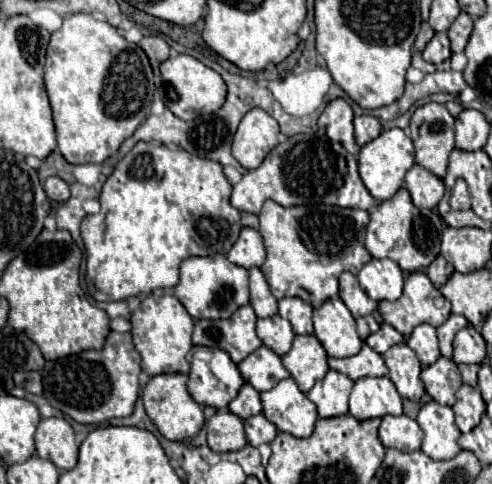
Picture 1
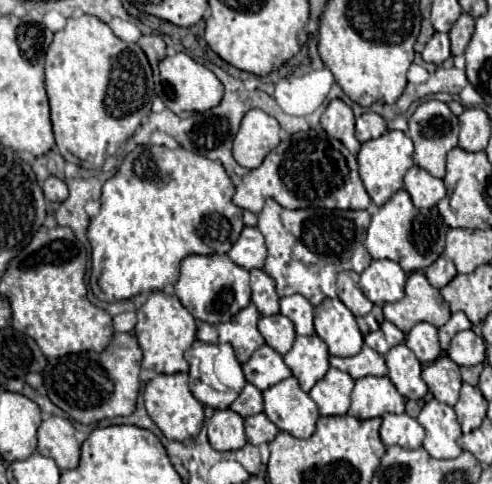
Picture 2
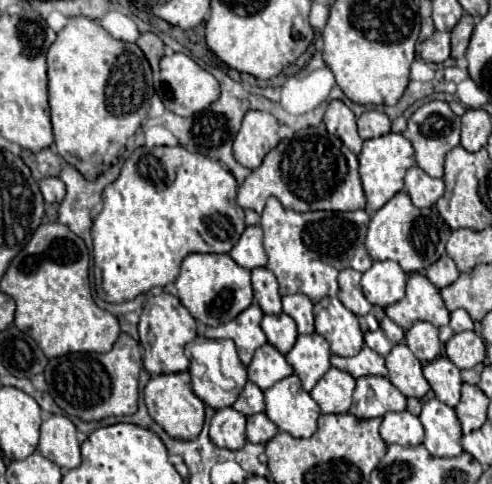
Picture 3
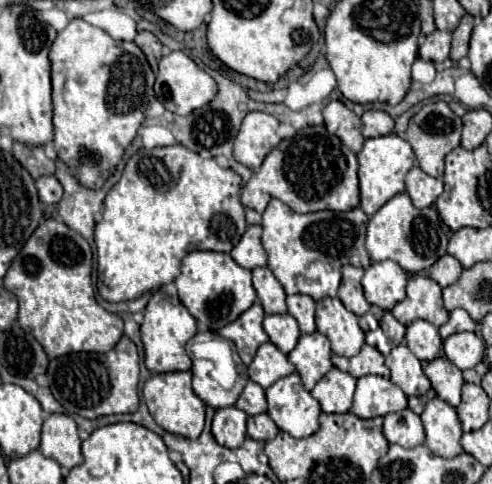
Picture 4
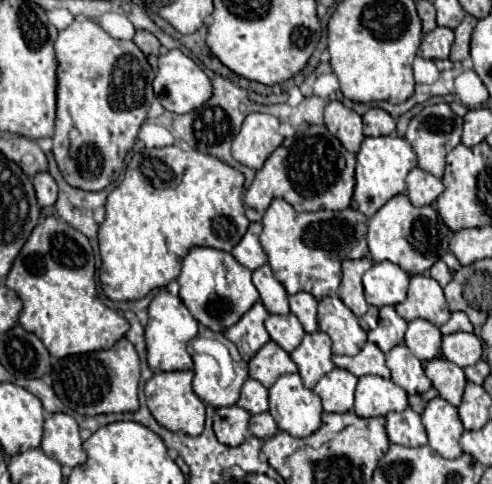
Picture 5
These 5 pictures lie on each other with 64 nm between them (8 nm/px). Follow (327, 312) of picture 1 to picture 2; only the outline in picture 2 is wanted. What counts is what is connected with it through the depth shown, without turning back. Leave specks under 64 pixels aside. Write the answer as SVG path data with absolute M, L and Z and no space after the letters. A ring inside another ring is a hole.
M328 298L314 308L314 328L316 328L316 334L328 344L328 350L332 356L354 356L360 352L364 344L354 314L338 298Z

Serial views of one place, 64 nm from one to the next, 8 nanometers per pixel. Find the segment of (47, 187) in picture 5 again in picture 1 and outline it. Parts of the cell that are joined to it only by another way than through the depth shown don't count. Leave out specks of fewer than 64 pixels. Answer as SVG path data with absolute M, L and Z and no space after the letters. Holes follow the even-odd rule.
M58 176L46 178L46 182L44 182L44 192L46 192L46 196L48 196L50 200L54 200L54 202L64 202L64 200L68 200L68 196L70 196L68 184L66 184L62 178L58 178Z

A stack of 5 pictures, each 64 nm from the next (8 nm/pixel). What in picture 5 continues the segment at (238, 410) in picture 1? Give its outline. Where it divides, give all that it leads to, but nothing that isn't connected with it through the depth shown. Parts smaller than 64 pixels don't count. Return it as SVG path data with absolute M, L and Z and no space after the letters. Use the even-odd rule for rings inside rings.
M248 378L242 386L242 394L238 406L248 410L250 414L260 414L268 410L268 388L264 388L258 380Z

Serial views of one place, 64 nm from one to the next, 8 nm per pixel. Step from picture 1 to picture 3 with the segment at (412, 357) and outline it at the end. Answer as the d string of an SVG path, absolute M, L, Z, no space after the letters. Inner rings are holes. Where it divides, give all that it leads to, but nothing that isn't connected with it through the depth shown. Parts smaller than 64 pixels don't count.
M404 342L390 350L390 354L386 356L386 368L390 372L390 382L404 396L422 398L430 390L430 384L422 374L420 360L416 360L416 356Z

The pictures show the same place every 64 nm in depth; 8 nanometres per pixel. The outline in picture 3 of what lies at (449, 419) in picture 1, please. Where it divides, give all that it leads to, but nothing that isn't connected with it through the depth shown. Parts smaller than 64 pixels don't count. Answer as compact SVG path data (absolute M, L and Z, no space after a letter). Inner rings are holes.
M432 398L422 406L420 422L426 430L424 446L432 456L458 456L464 452L460 446L462 430L454 408Z

